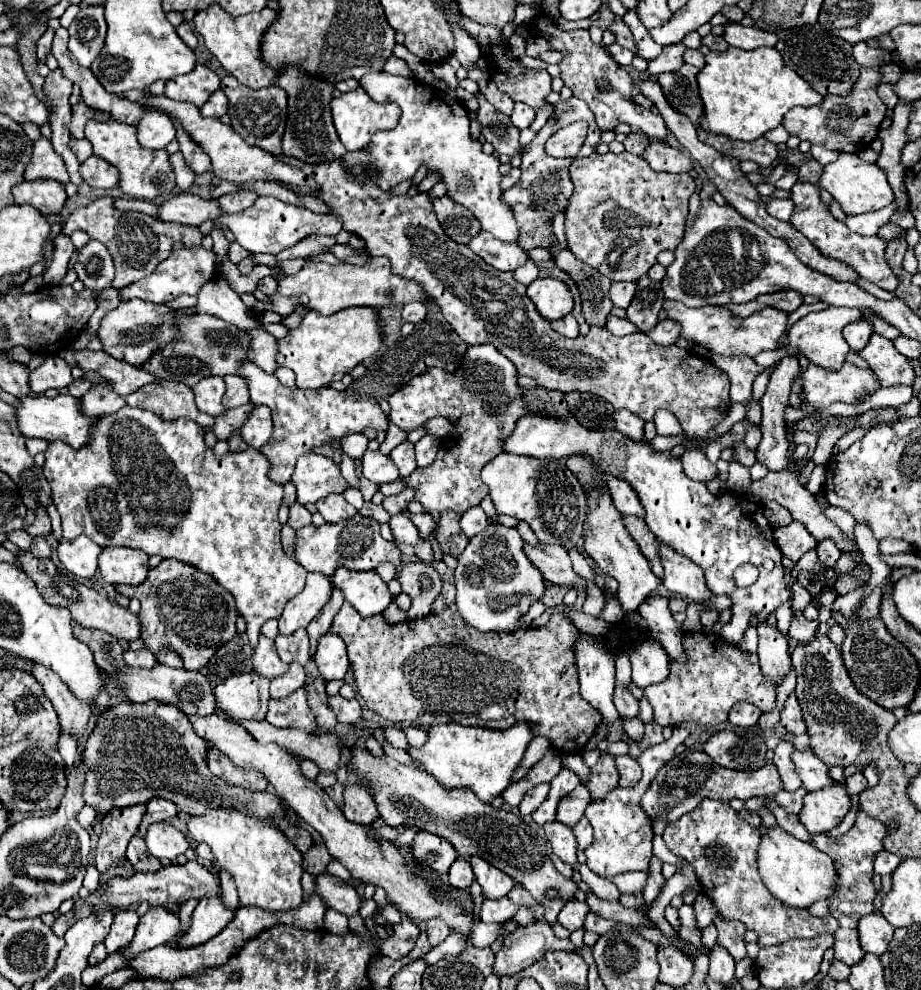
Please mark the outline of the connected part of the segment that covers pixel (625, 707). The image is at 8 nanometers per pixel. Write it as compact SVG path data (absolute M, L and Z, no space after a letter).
M617 654L615 668L617 668L615 692L613 692L615 707L619 714L625 716L625 718L638 716L639 702L637 698L629 692L629 684L631 684L631 664L629 664L629 656L627 656L627 654Z

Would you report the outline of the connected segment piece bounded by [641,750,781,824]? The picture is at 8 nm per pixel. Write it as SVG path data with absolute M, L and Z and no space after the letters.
M689 750L689 752L683 752L683 756L667 762L657 772L649 790L641 798L641 808L645 810L651 822L655 818L661 818L667 824L673 824L683 814L697 808L703 798L713 798L713 800L723 800L723 802L729 802L733 798L749 800L753 796L773 796L779 790L781 790L781 780L773 764L767 764L755 772L725 770L723 766L717 766L703 750Z

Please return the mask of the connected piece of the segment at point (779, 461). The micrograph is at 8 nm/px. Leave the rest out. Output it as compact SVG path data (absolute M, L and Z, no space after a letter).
M785 356L779 364L775 364L769 386L765 396L761 398L761 406L763 406L763 420L761 420L761 432L763 432L763 440L757 446L757 460L763 462L769 470L783 470L789 464L787 458L787 450L789 450L789 442L785 438L785 424L783 424L783 412L785 406L789 404L789 392L793 386L793 380L801 374L799 362L795 356Z

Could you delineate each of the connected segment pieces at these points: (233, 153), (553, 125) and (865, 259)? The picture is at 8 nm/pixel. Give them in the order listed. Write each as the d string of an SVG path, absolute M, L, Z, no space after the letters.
M151 92L141 100L143 106L149 106L151 110L155 112L163 112L163 114L169 114L173 118L177 118L183 126L183 130L191 136L191 140L211 158L211 172L215 178L219 180L229 180L237 186L243 186L247 182L257 182L257 180L265 180L265 182L281 182L281 184L287 184L287 186L305 186L305 188L311 188L313 192L319 190L317 182L309 176L305 176L299 168L293 168L289 164L285 164L283 160L275 158L273 154L257 148L257 146L249 146L243 142L243 138L231 128L231 126L225 126L221 124L217 118L205 118L201 116L199 108L189 104L189 102L175 102L175 100L169 100L167 96L153 96Z
M569 98L567 102L557 102L555 104L555 114L557 114L557 120L547 122L537 132L533 142L527 144L527 148L523 152L523 164L521 164L521 178L519 178L519 182L515 186L511 186L509 190L505 190L503 196L501 196L505 202L509 202L509 206L513 206L513 214L517 218L517 226L519 226L519 234L521 234L521 238L517 238L517 244L523 250L531 250L531 248L537 248L537 246L549 248L549 242L553 240L553 230L551 230L549 222L553 220L553 216L559 210L567 208L567 200L573 194L573 184L571 184L571 178L569 178L569 166L571 166L573 158L551 158L551 156L547 156L547 152L545 152L547 138L553 132L561 130L563 126L567 126L571 122L585 120L589 124L589 138L583 144L581 154L583 156L593 154L597 144L601 142L601 130L597 128L593 112L589 110L589 106L585 102L581 102L577 98Z
M795 182L793 188L789 190L791 200L795 204L793 210L793 218L789 220L793 224L795 230L799 230L805 238L809 238L827 258L835 258L845 262L847 266L851 266L863 280L869 280L873 284L877 284L883 290L893 292L897 288L897 276L891 272L891 268L885 262L885 248L887 244L877 238L877 236L859 236L855 232L851 232L845 224L837 222L831 212L821 204L819 198L819 186L809 184L809 182Z

